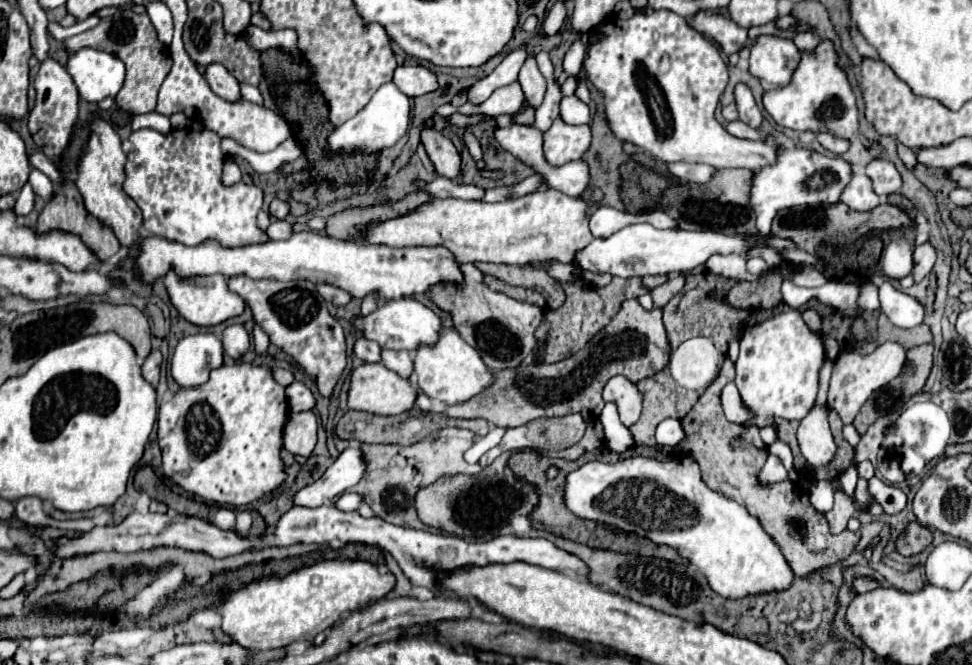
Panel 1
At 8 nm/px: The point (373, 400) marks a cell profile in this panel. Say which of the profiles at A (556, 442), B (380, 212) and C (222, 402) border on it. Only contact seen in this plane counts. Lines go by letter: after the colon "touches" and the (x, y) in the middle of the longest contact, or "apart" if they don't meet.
A: apart
B: apart
C: apart

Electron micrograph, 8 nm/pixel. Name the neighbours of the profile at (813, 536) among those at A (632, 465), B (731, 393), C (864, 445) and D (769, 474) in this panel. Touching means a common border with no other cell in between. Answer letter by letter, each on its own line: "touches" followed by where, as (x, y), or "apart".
A: touches (744, 507)
B: touches (722, 408)
C: apart
D: touches (759, 471)

